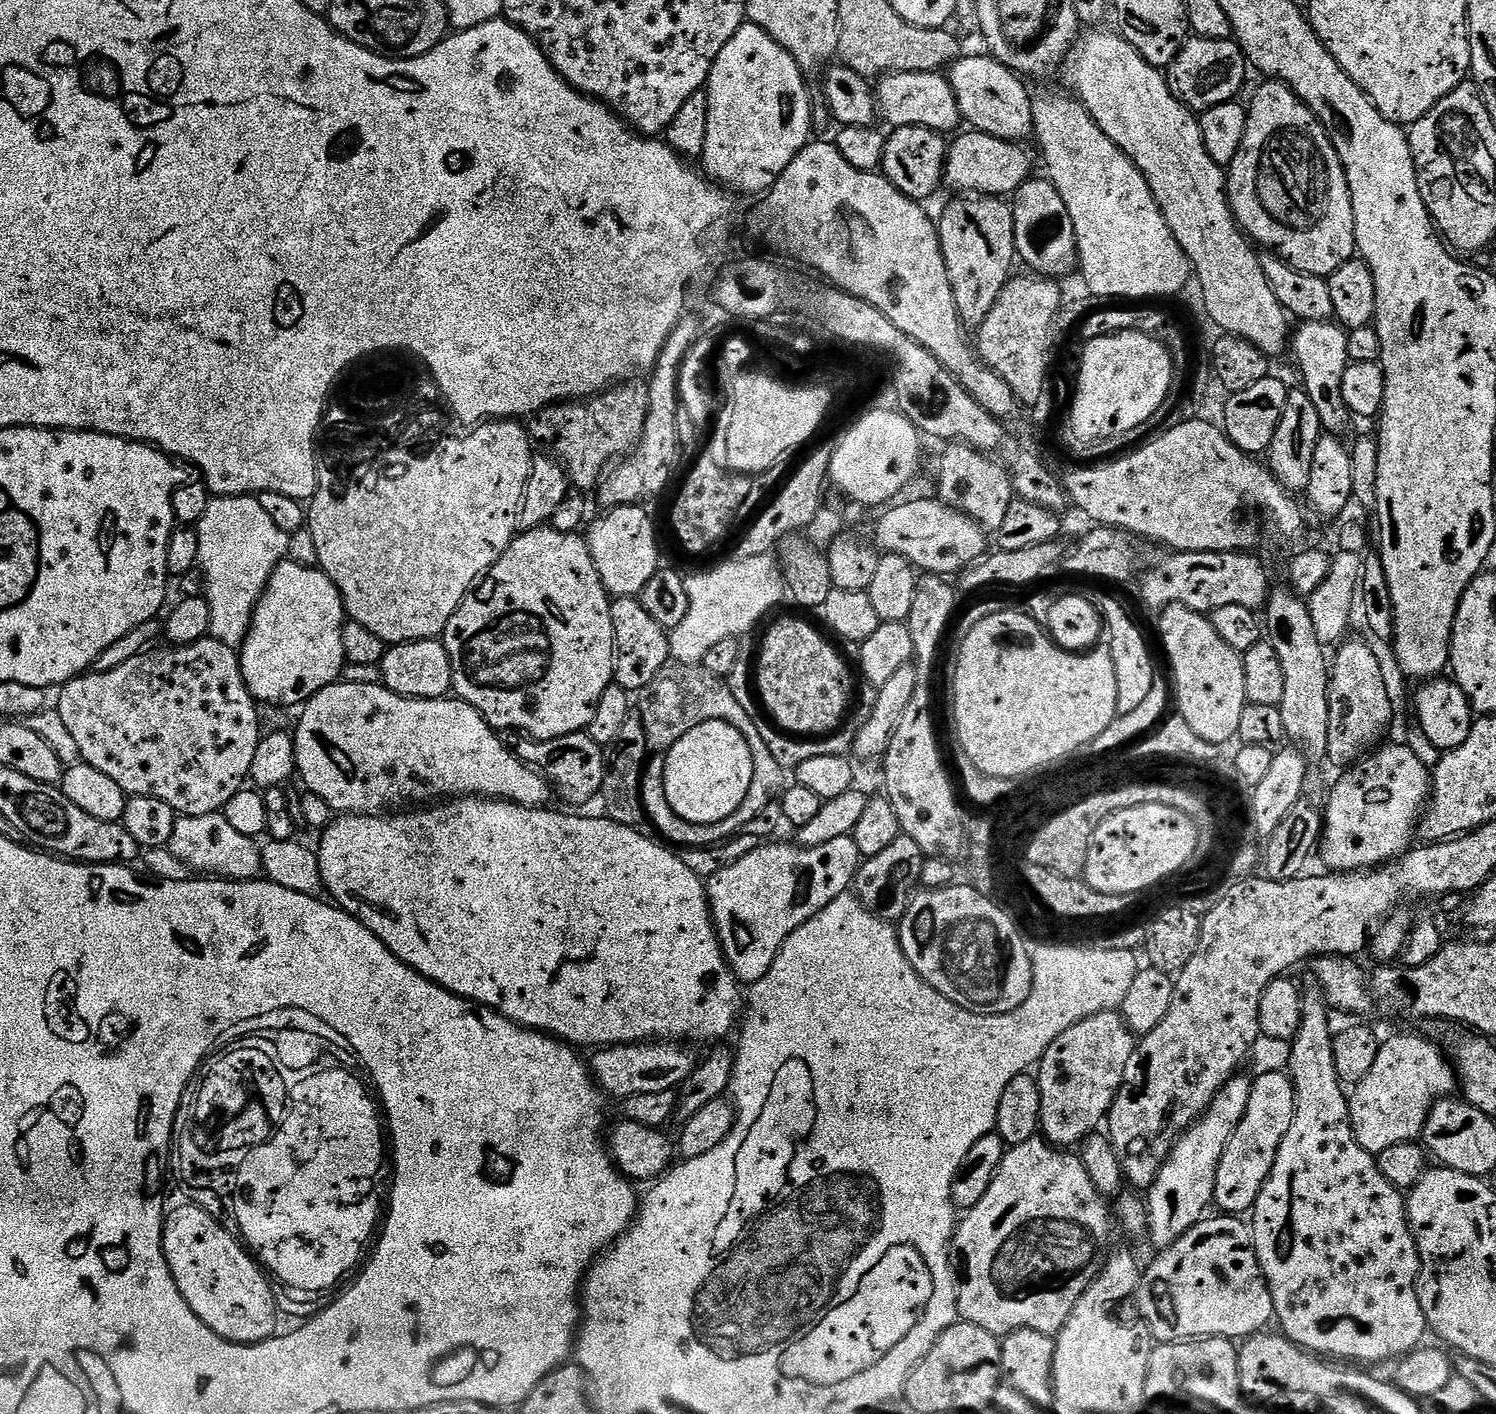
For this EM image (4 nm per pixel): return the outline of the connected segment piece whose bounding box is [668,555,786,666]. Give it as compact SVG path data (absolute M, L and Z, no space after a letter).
M771 555L759 556L758 558L746 558L737 560L729 558L725 564L720 564L717 568L712 568L709 572L696 572L691 577L685 579L686 594L690 598L690 610L686 610L686 618L678 622L668 632L668 650L673 661L678 663L688 663L697 666L703 665L706 654L718 642L725 641L732 637L744 638L744 635L779 602L786 596L786 585L778 571L777 565L772 565Z

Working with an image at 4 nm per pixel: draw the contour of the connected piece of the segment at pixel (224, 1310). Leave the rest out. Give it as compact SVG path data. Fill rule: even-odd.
M185 1202L181 1208L176 1208L173 1212L171 1209L167 1213L164 1222L164 1253L170 1274L178 1290L182 1290L182 1298L186 1298L190 1310L194 1310L194 1314L198 1314L198 1318L202 1318L202 1322L206 1322L214 1334L235 1344L257 1344L271 1318L276 1296L270 1290L268 1277L261 1265L245 1251L233 1233L226 1231L219 1220L205 1208Z

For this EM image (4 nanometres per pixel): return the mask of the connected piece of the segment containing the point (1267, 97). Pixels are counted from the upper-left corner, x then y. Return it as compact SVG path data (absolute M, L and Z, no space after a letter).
M1264 82L1264 85L1253 94L1252 104L1249 103L1247 109L1248 121L1246 122L1246 134L1242 138L1242 146L1238 150L1238 154L1234 154L1234 162L1227 165L1226 168L1228 202L1232 205L1232 214L1236 218L1236 223L1240 225L1241 229L1261 249L1264 247L1264 250L1279 256L1281 260L1286 261L1290 266L1294 266L1300 272L1327 278L1333 272L1337 272L1347 260L1351 260L1357 255L1356 231L1354 230L1354 206L1350 198L1350 190L1346 182L1344 167L1334 150L1334 146L1330 142L1328 131L1322 127L1317 116L1292 93L1291 88L1279 82Z

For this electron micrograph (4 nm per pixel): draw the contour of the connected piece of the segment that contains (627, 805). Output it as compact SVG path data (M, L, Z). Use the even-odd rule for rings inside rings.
M639 714L628 716L622 725L622 730L618 730L618 738L607 749L602 789L602 801L604 800L604 808L608 811L605 812L607 819L614 821L615 824L634 828L643 836L652 836L654 832L644 812L642 798L644 768L650 759L648 740L650 740L650 733L644 728Z

